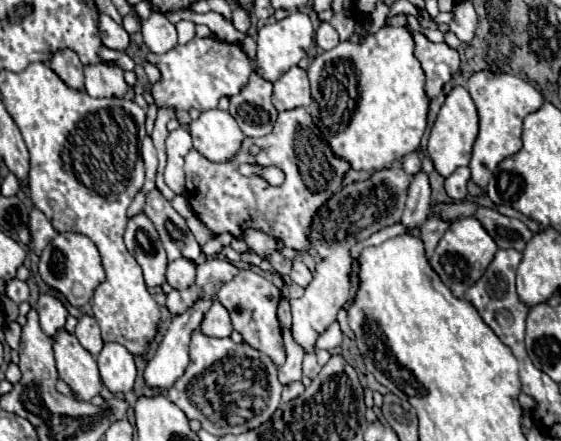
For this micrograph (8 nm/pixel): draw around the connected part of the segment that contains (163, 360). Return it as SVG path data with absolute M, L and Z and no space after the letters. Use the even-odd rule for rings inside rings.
M197 301L191 309L187 309L185 313L173 317L167 333L163 335L163 341L159 343L153 359L149 359L149 363L147 363L145 371L143 371L143 379L145 379L145 385L149 389L155 389L155 387L169 389L183 375L183 371L189 365L189 337L191 337L191 331L195 331L199 327L199 323L201 323L201 319L203 319L203 315L205 315L205 311L209 307L211 307L209 301Z

